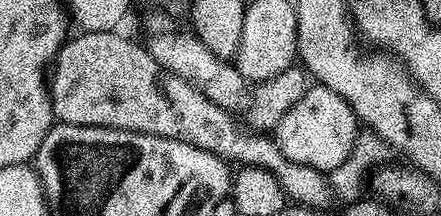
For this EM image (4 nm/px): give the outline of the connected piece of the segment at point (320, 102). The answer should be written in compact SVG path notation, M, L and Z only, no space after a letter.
M313 84L300 100L287 108L287 116L283 116L277 125L275 141L287 160L295 160L295 164L307 164L307 168L332 172L347 160L347 156L351 156L359 137L357 126L359 119L356 112L349 107L347 100L343 100L343 96L339 96L339 92L331 92L331 88Z

